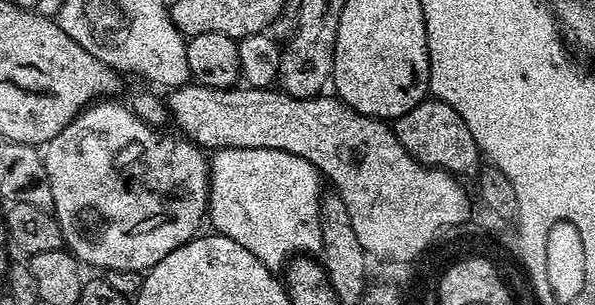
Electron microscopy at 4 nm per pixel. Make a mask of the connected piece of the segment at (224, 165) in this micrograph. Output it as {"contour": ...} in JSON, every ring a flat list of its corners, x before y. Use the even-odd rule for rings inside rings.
{"contour":[[221,147,209,159,209,186,207,189,207,215,218,234,237,241,249,249,266,267,279,269,300,253,322,252,319,200,321,176,313,164,299,155,281,149,241,149]]}

